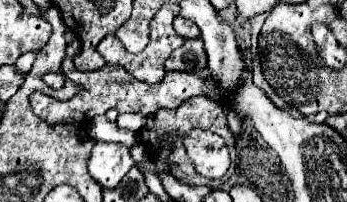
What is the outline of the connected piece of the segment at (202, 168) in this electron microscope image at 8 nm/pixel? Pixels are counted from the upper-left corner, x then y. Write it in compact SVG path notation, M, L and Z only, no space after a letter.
M192 130L188 136L184 136L184 146L198 174L206 178L222 178L226 174L230 156L220 136L212 134L210 138L210 134L204 130Z

